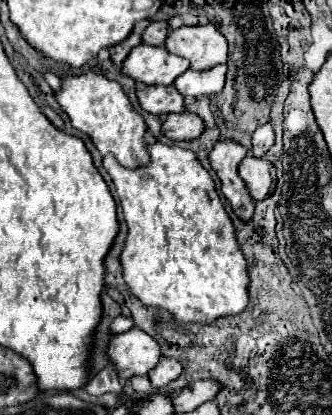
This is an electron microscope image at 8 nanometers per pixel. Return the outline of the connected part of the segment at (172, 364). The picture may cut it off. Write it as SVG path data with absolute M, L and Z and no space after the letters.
M160 358L160 362L148 372L148 378L152 382L152 386L156 388L162 388L166 386L168 382L172 382L174 378L178 378L182 372L182 364L174 358Z

